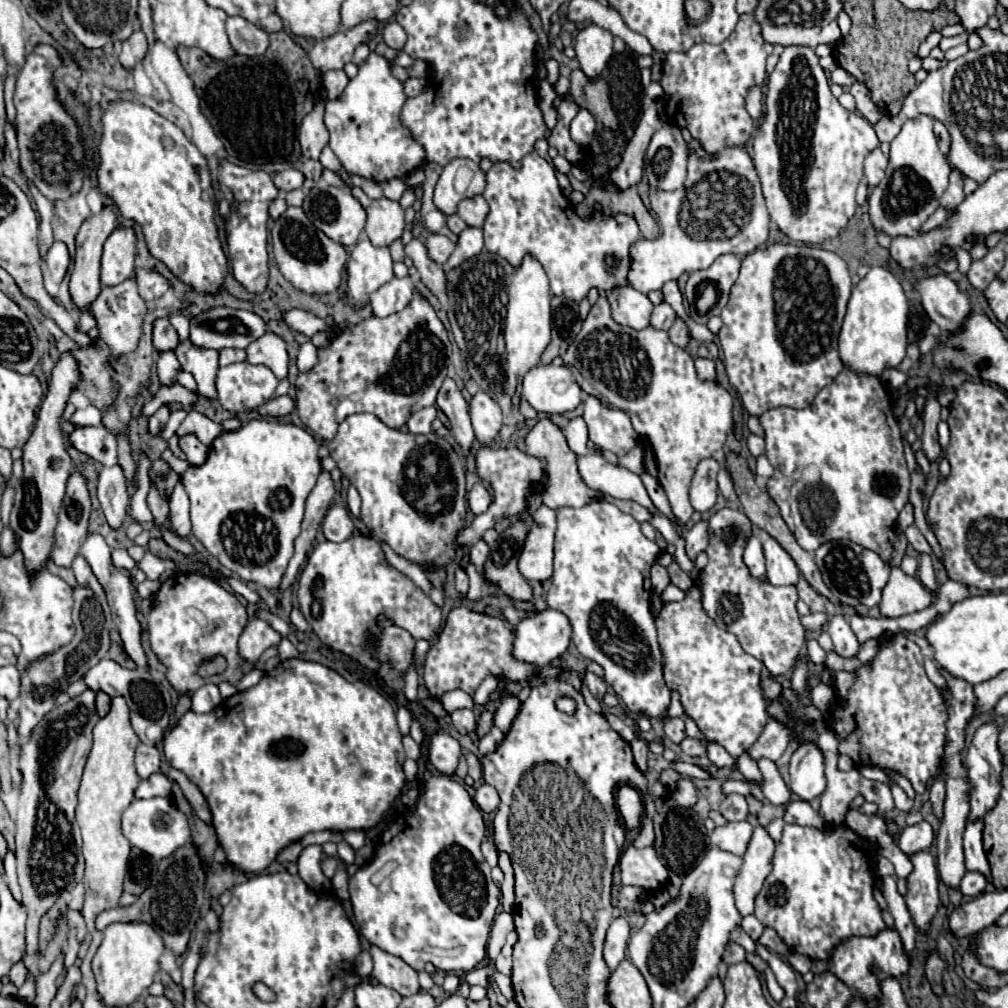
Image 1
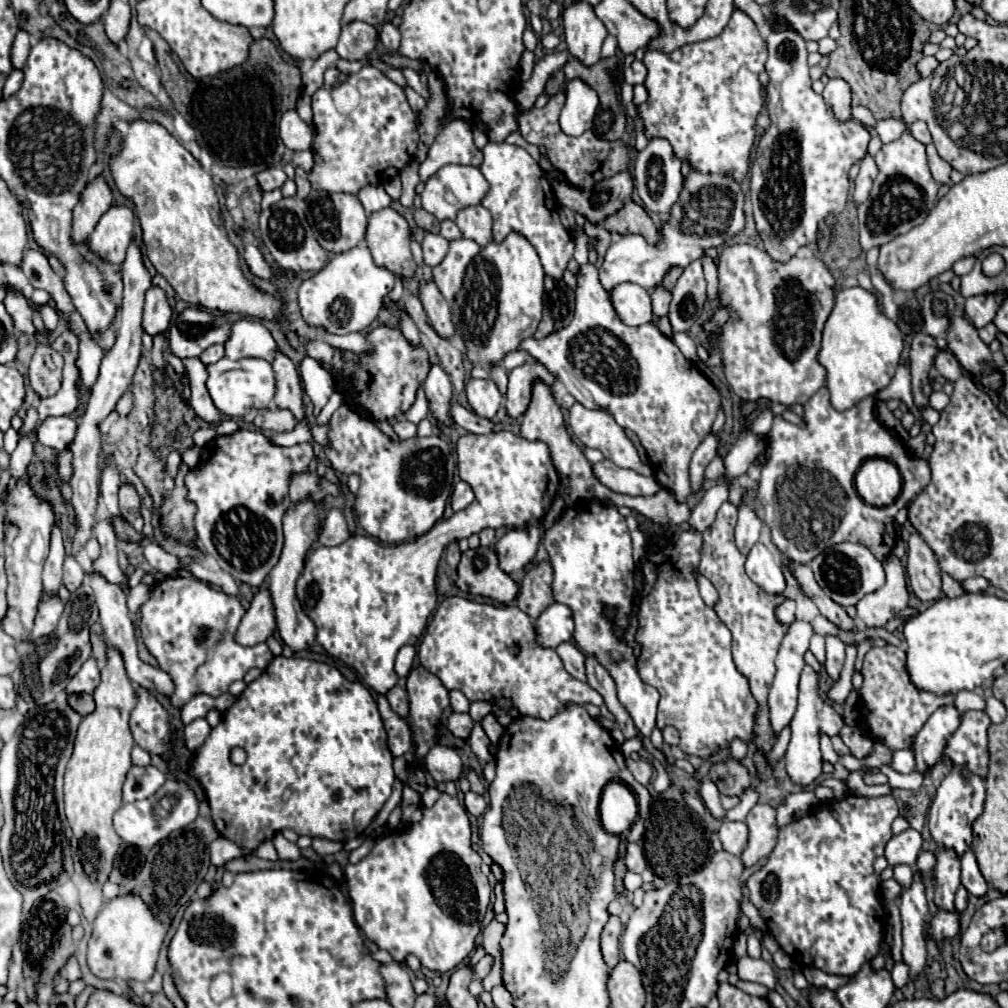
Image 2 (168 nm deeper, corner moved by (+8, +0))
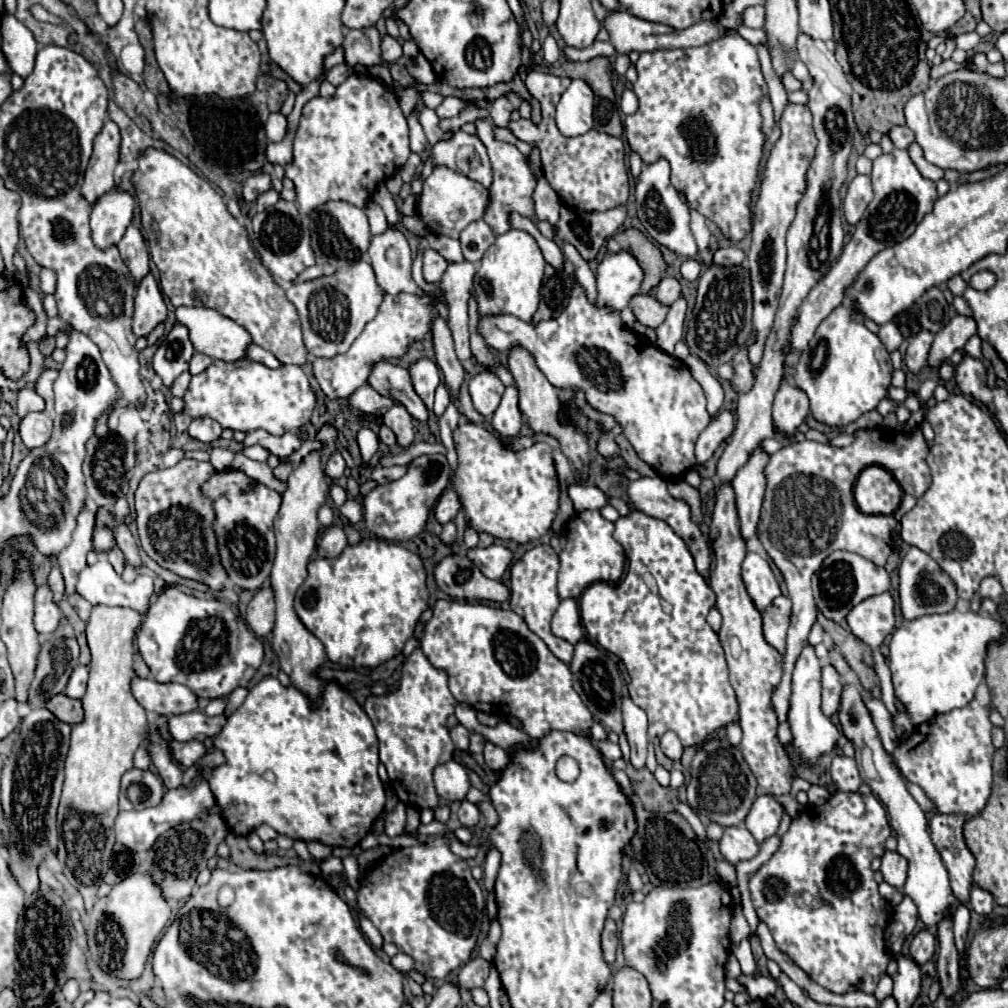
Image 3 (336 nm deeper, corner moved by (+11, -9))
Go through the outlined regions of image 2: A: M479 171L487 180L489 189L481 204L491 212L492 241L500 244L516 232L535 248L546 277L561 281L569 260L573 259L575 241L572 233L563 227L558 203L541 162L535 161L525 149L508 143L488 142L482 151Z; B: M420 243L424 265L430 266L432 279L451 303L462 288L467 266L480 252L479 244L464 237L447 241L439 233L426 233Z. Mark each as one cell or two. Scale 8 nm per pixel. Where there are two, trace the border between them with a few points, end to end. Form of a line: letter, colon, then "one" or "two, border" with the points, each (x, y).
A: one
B: two, border (449, 241), (444, 258), (431, 268)

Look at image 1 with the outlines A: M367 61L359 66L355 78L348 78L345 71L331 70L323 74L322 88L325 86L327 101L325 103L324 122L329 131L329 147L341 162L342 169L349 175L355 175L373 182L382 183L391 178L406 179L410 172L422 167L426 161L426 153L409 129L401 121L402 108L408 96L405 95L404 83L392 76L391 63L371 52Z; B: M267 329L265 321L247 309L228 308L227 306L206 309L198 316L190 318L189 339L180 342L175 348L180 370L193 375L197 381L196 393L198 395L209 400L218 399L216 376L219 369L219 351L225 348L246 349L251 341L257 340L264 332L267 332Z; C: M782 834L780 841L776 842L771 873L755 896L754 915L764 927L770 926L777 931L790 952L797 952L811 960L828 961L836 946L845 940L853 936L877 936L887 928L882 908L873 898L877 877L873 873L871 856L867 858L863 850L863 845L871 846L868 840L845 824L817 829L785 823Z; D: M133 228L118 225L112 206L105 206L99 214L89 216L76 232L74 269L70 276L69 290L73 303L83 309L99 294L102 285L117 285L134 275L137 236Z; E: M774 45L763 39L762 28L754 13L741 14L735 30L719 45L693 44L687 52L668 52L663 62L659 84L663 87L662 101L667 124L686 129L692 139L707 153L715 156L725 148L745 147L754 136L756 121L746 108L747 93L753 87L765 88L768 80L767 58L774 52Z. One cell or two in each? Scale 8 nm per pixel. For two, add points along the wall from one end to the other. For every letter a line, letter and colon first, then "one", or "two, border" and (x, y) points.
A: two, border (349, 79), (339, 95), (333, 99), (327, 99)
B: two, border (188, 340), (197, 347), (212, 348), (218, 351)
C: one
D: two, border (118, 225), (108, 234), (102, 244), (99, 263), (99, 281), (102, 284)
E: one

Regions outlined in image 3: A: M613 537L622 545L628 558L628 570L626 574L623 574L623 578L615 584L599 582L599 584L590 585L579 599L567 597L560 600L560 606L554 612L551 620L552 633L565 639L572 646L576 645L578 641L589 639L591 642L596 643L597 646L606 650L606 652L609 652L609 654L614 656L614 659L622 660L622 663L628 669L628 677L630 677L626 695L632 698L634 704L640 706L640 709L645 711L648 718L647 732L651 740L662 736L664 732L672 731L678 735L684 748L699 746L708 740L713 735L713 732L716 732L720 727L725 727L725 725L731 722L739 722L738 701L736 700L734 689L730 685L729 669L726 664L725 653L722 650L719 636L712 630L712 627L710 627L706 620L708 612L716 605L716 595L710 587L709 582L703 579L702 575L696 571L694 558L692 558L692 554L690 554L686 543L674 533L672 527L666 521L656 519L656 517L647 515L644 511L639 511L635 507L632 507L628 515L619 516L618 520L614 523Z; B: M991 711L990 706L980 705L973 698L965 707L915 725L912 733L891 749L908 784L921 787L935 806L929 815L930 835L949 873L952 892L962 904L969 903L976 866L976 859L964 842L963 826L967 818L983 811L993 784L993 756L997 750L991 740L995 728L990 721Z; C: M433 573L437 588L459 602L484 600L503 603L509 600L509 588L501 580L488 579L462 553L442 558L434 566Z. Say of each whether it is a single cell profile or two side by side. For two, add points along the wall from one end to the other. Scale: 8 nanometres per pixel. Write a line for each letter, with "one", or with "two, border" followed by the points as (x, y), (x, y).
A: two, border (579, 599), (579, 615), (586, 638)
B: two, border (934, 811), (943, 814), (962, 813), (967, 817)
C: one

